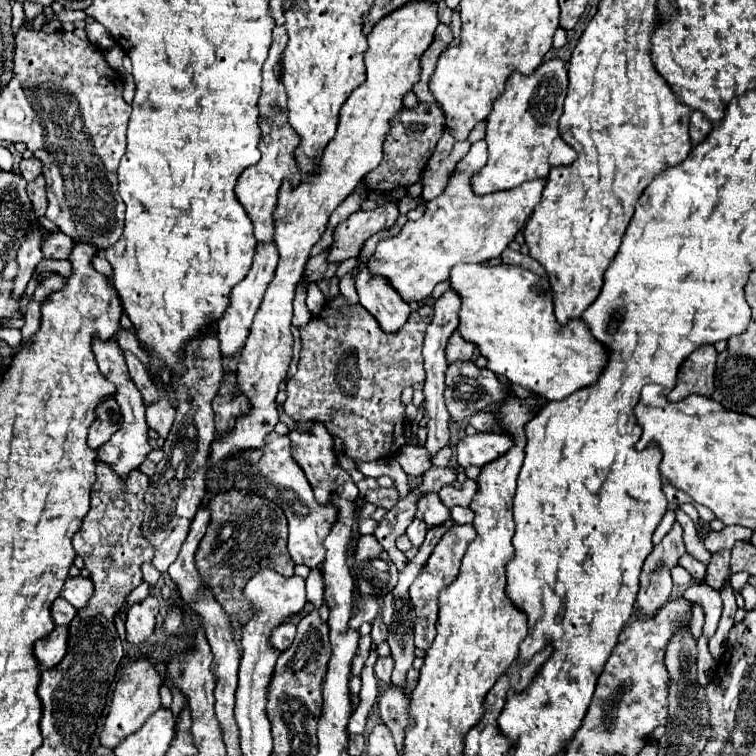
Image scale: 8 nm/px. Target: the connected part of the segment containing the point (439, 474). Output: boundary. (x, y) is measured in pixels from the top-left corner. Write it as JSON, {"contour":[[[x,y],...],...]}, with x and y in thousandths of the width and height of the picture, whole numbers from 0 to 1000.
{"contour":[[[570,616],[565,627],[560,630],[560,638],[554,640],[554,648],[560,651],[578,651],[589,640],[599,640],[604,635],[604,619],[578,619]]]}

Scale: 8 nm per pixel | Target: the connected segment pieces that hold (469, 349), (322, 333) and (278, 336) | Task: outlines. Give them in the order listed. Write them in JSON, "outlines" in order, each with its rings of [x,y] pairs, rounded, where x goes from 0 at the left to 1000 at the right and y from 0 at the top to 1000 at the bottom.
{"outlines":[[[[607,437],[599,439],[599,444],[594,447],[591,455],[591,479],[602,479],[602,476],[620,476],[628,468],[631,458],[626,452],[618,452]]],[[[443,392],[433,397],[419,418],[398,434],[398,474],[396,489],[380,503],[380,529],[374,542],[390,556],[425,556],[440,577],[448,577],[462,590],[464,608],[493,611],[504,606],[517,606],[536,587],[536,537],[530,534],[530,519],[536,511],[546,511],[562,503],[562,489],[557,481],[557,455],[562,437],[573,423],[573,407],[560,402],[544,413],[541,423],[520,442],[501,434],[499,423],[483,413],[478,402],[462,402],[456,392]]],[[[536,5],[525,16],[517,16],[504,26],[488,45],[488,66],[483,69],[485,106],[459,130],[451,143],[448,167],[440,185],[430,193],[422,220],[417,228],[388,246],[385,238],[377,238],[369,251],[369,267],[364,280],[364,323],[369,328],[369,352],[364,368],[358,370],[345,407],[337,415],[329,447],[316,474],[313,484],[313,508],[319,519],[329,526],[335,542],[327,550],[319,550],[311,561],[311,569],[292,582],[279,587],[279,611],[290,614],[295,606],[321,593],[348,593],[351,577],[361,571],[369,558],[364,540],[364,524],[369,508],[380,500],[388,444],[385,444],[385,418],[388,418],[388,392],[390,381],[401,365],[403,347],[414,323],[425,315],[433,302],[438,280],[467,254],[467,249],[483,235],[485,228],[501,220],[507,209],[507,188],[515,177],[517,156],[533,146],[533,130],[554,108],[557,71],[573,56],[573,42],[578,37],[578,5]]]]}

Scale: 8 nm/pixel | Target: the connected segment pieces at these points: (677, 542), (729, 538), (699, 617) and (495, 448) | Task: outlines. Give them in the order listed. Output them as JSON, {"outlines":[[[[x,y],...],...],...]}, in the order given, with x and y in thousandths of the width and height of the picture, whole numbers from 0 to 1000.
{"outlines":[[[[893,690],[885,706],[864,725],[864,730],[856,735],[851,746],[843,804],[856,817],[864,817],[882,799],[890,778],[888,751],[898,743],[903,733],[906,733],[903,698],[898,690]]],[[[959,696],[954,704],[935,704],[930,717],[933,717],[933,725],[940,733],[946,733],[946,730],[970,725],[975,714],[993,714],[993,706],[996,701],[985,696]]],[[[917,800],[915,819],[913,824],[913,833],[921,845],[925,845],[929,840],[929,831],[931,825],[931,811],[926,800]]],[[[647,571],[647,574],[628,574],[628,577],[615,577],[604,587],[604,614],[612,619],[628,614],[628,616],[642,616],[660,603],[665,603],[673,593],[679,593],[679,577],[671,571]]]]}

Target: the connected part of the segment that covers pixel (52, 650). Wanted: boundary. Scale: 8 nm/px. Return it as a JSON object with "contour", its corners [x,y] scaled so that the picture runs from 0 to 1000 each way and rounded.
{"contour":[[[73,828],[65,841],[46,849],[44,862],[49,868],[49,881],[54,889],[81,876],[81,870],[86,868],[86,852],[89,852],[89,828]]]}

